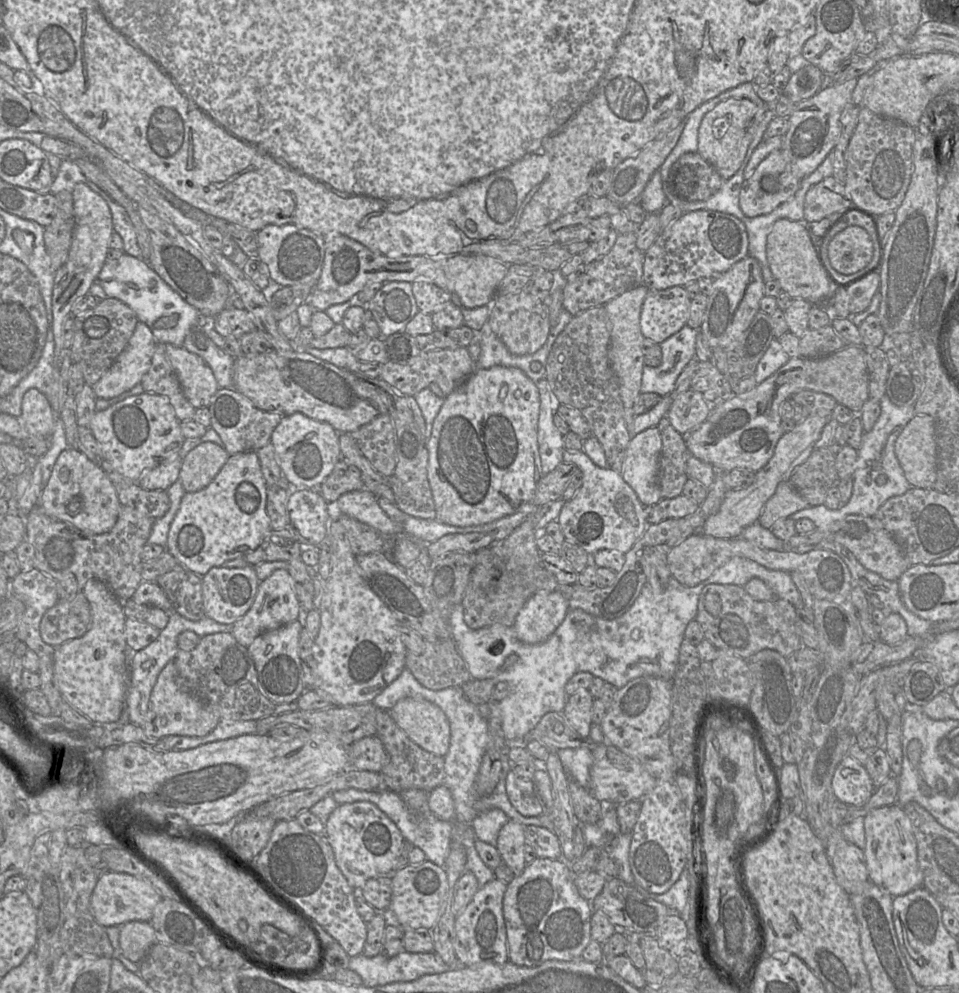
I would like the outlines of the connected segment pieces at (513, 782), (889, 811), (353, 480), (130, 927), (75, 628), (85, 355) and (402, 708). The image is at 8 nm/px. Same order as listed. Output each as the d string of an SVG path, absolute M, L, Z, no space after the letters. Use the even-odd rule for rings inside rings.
M510 770L506 777L506 792L512 806L525 817L536 817L546 812L532 780L524 779Z
M898 803L871 810L864 817L866 846L863 849L869 879L892 897L903 896L923 887L917 842L911 822Z
M342 458L318 487L318 491L328 503L336 502L345 493L363 489L365 484L359 469Z
M131 921L121 925L119 944L130 961L140 963L155 943L155 931L149 922Z
M82 591L73 598L59 601L43 615L40 622L42 640L53 647L80 638L91 625L89 601Z
M109 297L75 317L71 356L81 367L85 384L94 386L112 366L128 344L137 323L138 319L131 308Z
M415 697L399 700L390 710L398 727L422 749L444 757L450 745L450 725L437 705Z

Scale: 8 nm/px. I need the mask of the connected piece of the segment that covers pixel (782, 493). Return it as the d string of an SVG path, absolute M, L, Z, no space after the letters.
M782 481L764 505L757 522L764 528L770 529L778 519L789 517L808 507L811 506L800 496L791 482Z

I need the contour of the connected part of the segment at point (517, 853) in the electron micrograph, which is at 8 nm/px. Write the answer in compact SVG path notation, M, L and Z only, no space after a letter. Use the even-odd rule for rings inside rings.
M510 819L499 831L495 847L515 876L520 875L527 865L524 857L525 844L525 826Z

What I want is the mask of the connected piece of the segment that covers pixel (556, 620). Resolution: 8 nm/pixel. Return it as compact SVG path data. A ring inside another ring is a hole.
M537 591L518 613L513 629L527 644L545 641L562 623L570 609L567 598L559 591Z

